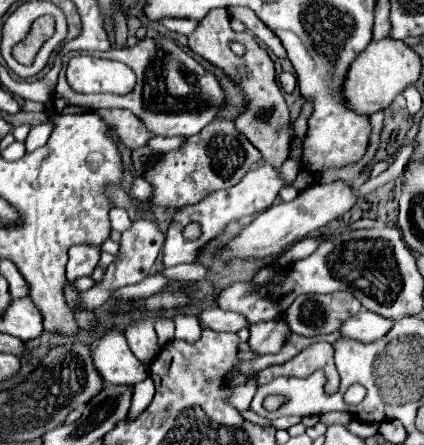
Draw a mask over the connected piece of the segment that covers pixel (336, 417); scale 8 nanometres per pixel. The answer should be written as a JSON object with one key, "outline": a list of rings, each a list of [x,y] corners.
{"outline":[[[327,412],[319,416],[320,422],[323,422],[325,426],[331,426],[331,424],[349,424],[352,420],[351,414],[347,412]]]}

